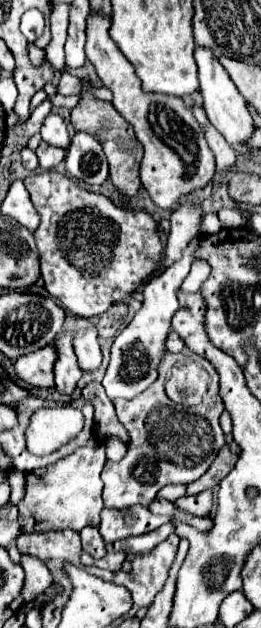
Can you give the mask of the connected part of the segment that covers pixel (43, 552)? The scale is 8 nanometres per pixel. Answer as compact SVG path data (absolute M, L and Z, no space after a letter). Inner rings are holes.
M73 529L47 533L22 533L17 538L16 544L21 555L37 557L47 565L47 569L51 571L51 577L53 577L51 587L55 587L55 585L63 587L63 583L69 583L61 569L61 565L65 561L85 567L81 563L81 553L83 553L81 537Z

